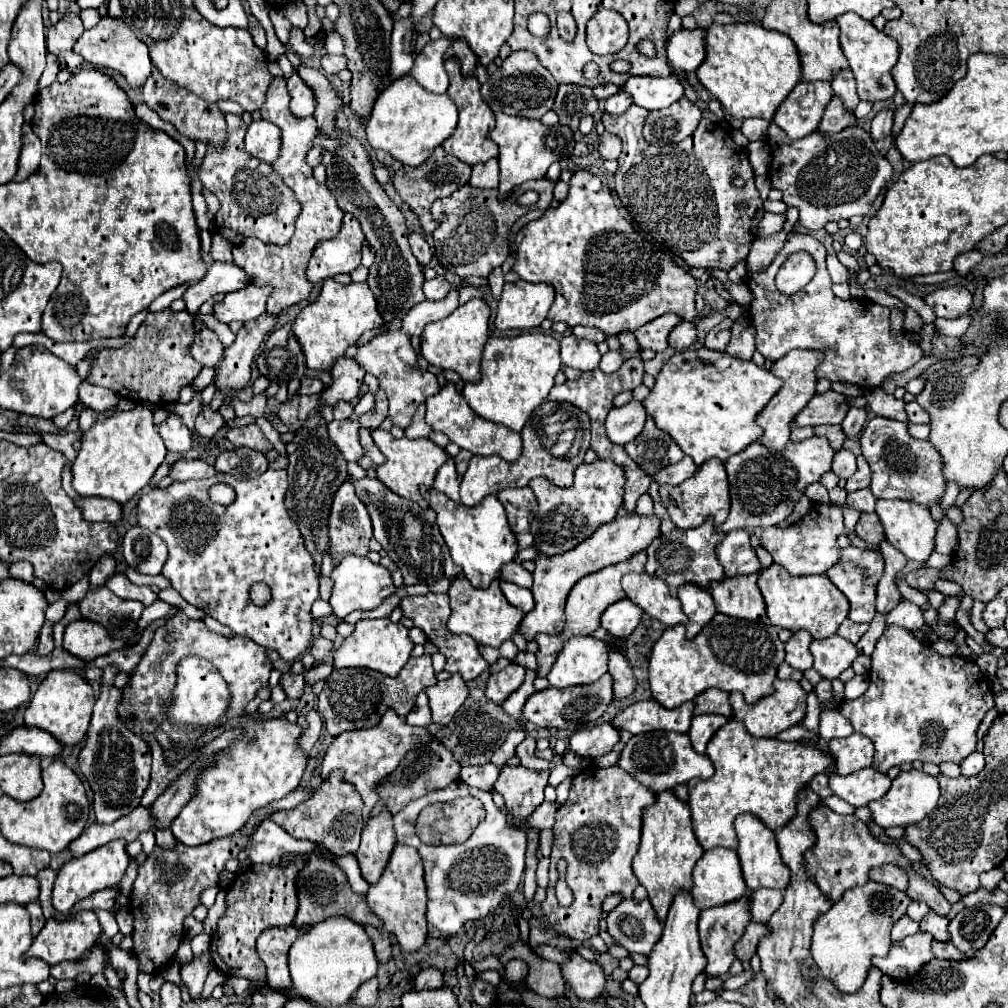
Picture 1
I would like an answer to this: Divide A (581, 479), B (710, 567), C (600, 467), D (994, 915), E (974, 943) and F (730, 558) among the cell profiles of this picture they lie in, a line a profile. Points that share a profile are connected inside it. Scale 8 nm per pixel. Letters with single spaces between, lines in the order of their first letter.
A C
B
D E
F

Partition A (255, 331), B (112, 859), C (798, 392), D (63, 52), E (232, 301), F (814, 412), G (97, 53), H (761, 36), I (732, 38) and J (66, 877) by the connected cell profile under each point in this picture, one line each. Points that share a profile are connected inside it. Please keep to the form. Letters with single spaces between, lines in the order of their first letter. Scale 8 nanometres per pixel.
A
B J
C
D
E
F
G
H I

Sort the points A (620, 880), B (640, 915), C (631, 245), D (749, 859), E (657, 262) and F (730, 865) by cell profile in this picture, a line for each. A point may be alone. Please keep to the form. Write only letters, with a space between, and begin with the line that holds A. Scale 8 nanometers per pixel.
A
B
C E
D
F

